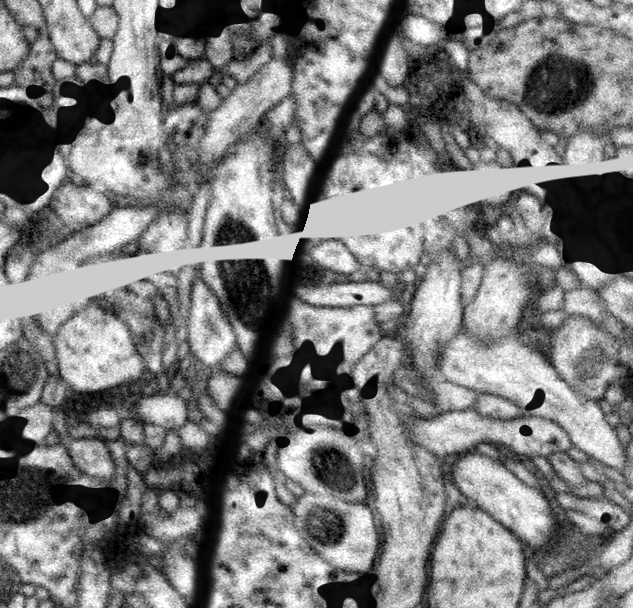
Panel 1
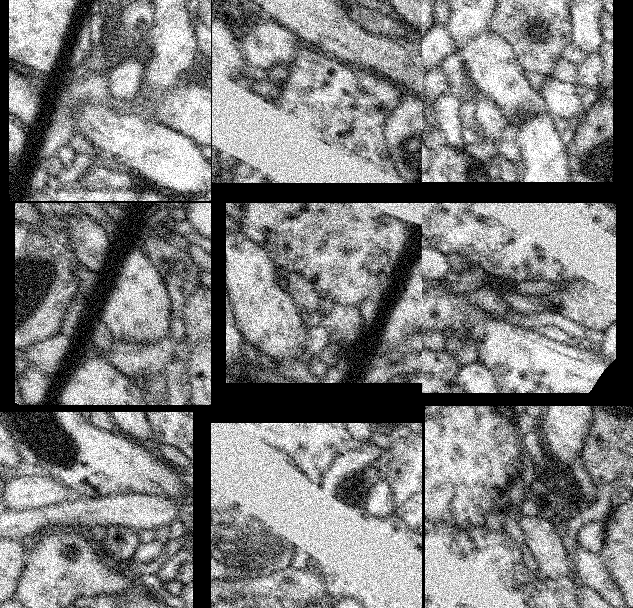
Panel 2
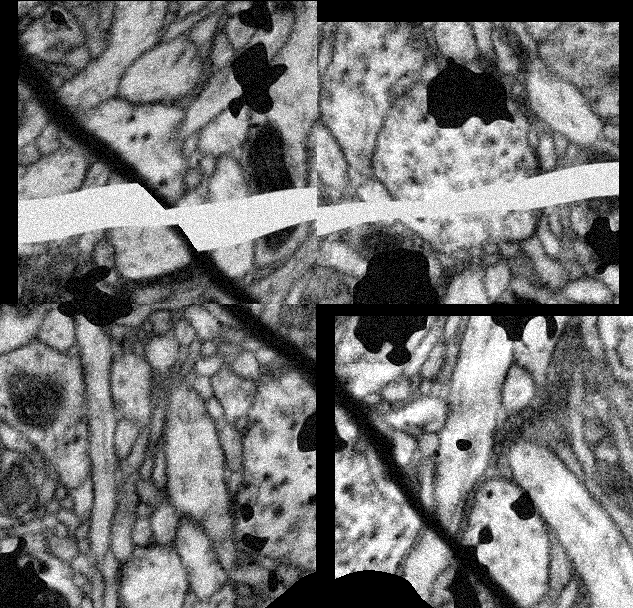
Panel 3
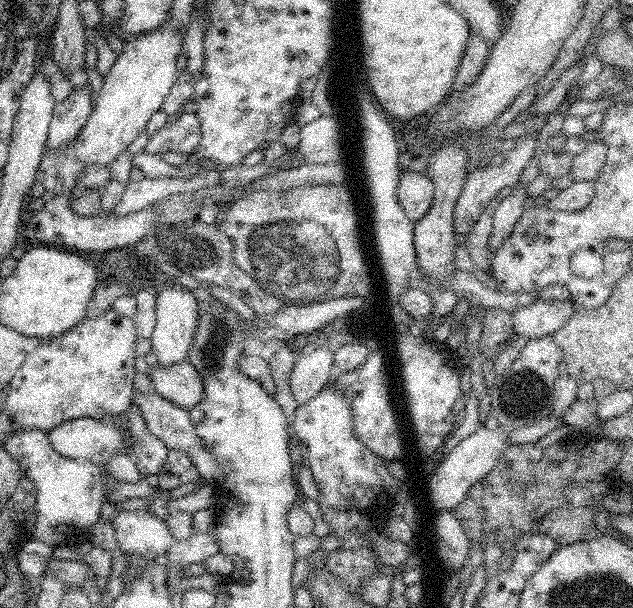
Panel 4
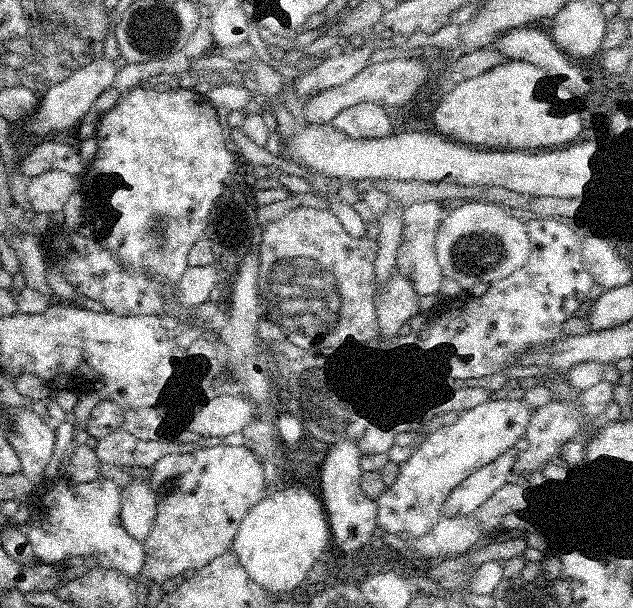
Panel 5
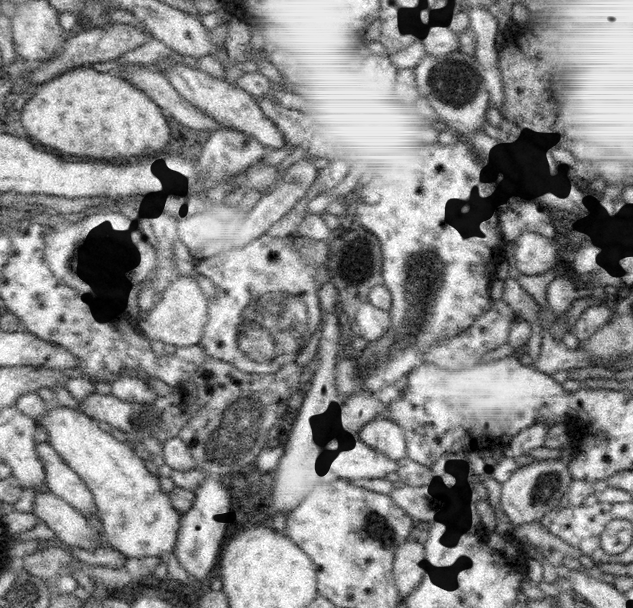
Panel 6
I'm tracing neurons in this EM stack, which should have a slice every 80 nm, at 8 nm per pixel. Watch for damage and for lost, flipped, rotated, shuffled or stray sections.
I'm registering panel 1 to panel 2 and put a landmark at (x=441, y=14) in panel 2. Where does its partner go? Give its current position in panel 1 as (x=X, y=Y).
(x=597, y=314)

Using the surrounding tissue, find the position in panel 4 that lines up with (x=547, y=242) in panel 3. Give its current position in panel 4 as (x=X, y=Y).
(x=470, y=348)

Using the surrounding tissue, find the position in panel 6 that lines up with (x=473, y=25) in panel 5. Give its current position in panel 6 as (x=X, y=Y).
(x=139, y=35)

